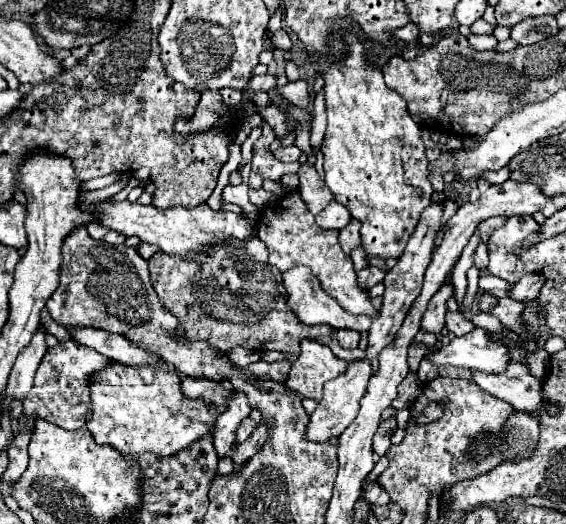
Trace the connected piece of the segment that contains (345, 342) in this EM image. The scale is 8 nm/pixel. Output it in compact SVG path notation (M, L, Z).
M339 329L337 335L339 335L339 345L341 345L343 349L355 349L355 347L359 345L359 333L355 333L355 331Z

